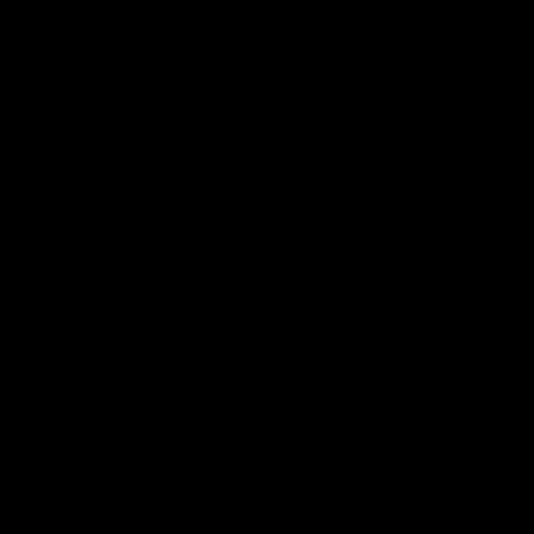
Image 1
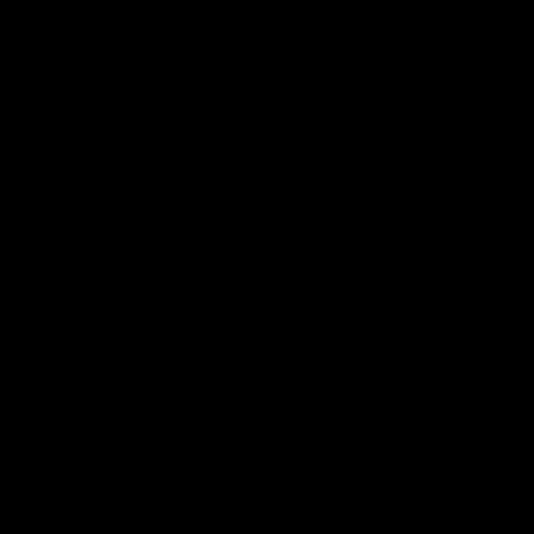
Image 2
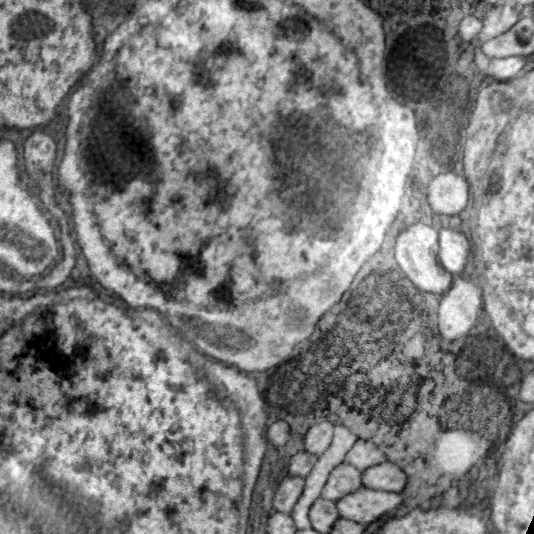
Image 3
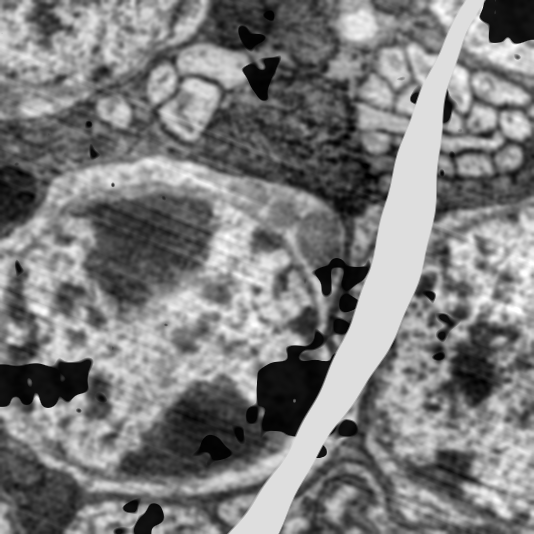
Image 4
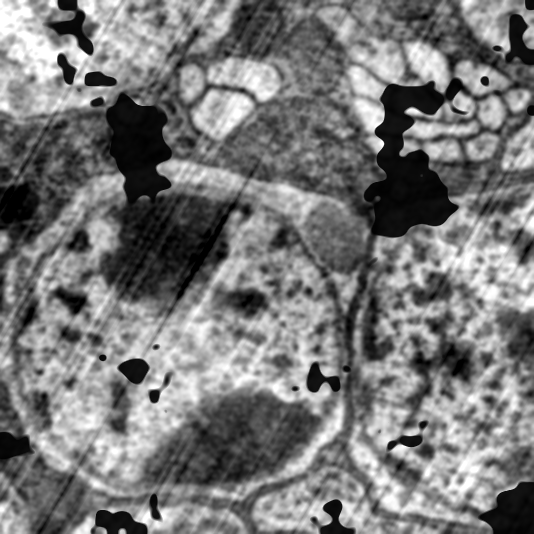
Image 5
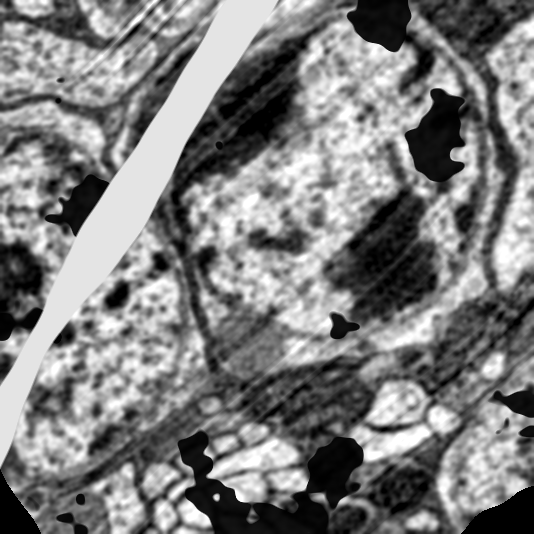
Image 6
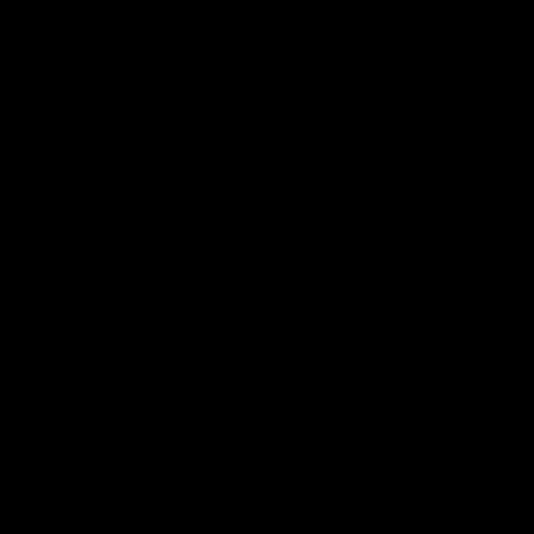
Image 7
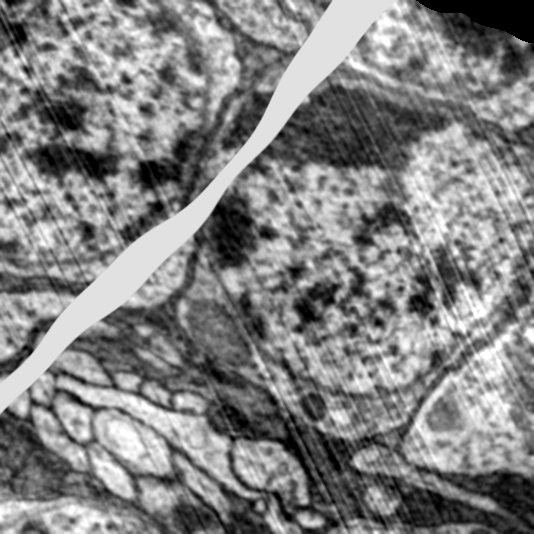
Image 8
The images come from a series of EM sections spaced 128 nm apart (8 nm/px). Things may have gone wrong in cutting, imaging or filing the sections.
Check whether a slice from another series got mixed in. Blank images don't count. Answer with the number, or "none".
none

